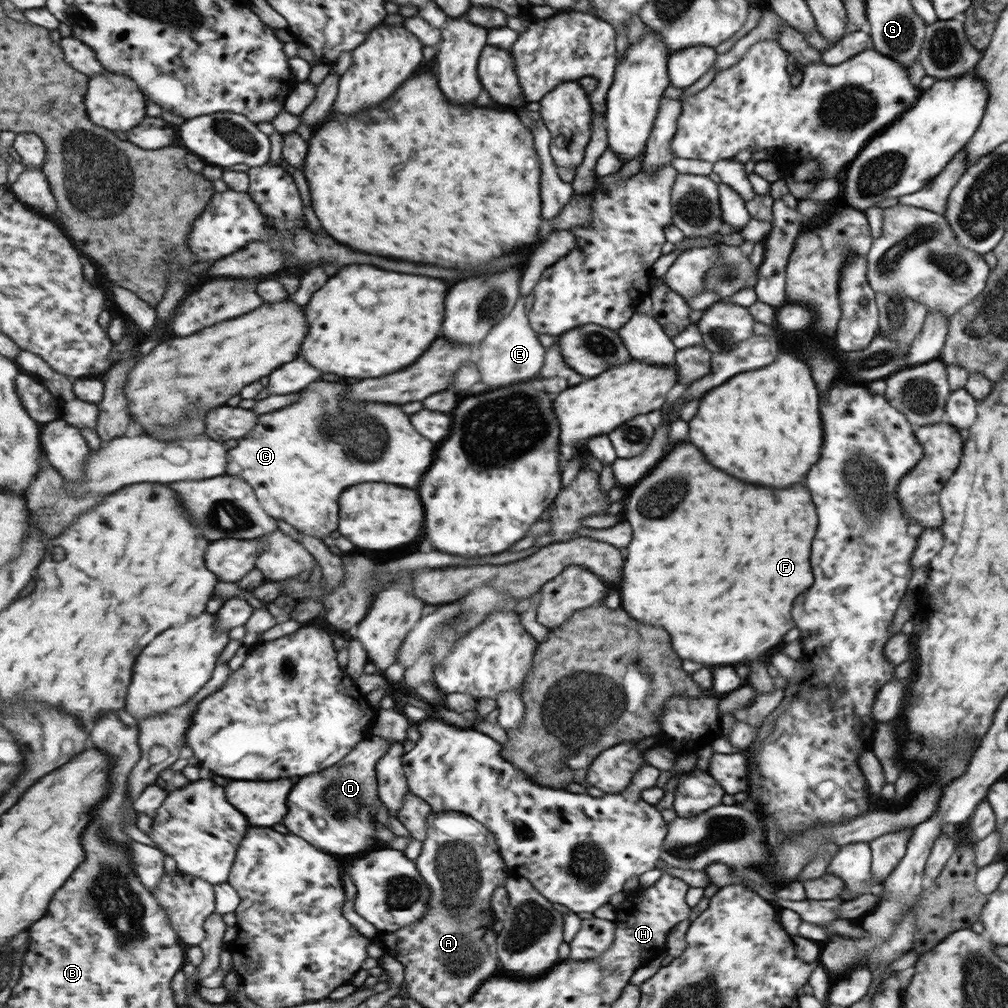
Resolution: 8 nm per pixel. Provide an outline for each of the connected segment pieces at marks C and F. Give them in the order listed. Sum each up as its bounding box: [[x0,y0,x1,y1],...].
[[225,382,435,538],[618,444,817,693]]

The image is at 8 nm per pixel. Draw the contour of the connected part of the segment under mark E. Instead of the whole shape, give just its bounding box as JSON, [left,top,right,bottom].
[476,296,545,386]

